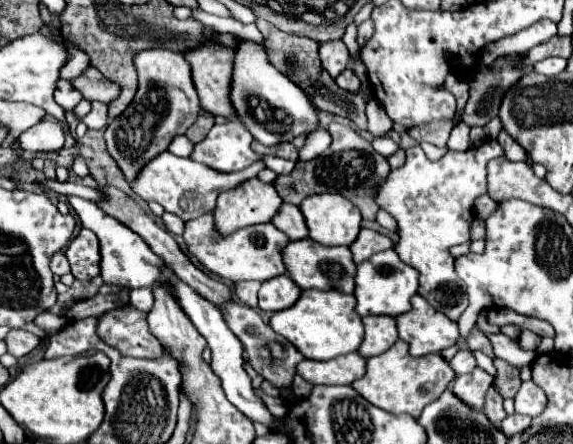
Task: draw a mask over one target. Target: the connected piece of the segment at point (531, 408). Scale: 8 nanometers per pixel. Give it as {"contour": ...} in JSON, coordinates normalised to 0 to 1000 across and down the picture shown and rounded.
{"contour":[[[930,856],[913,860],[899,892],[899,928],[934,941],[951,923],[951,914],[955,914],[951,883]]]}

